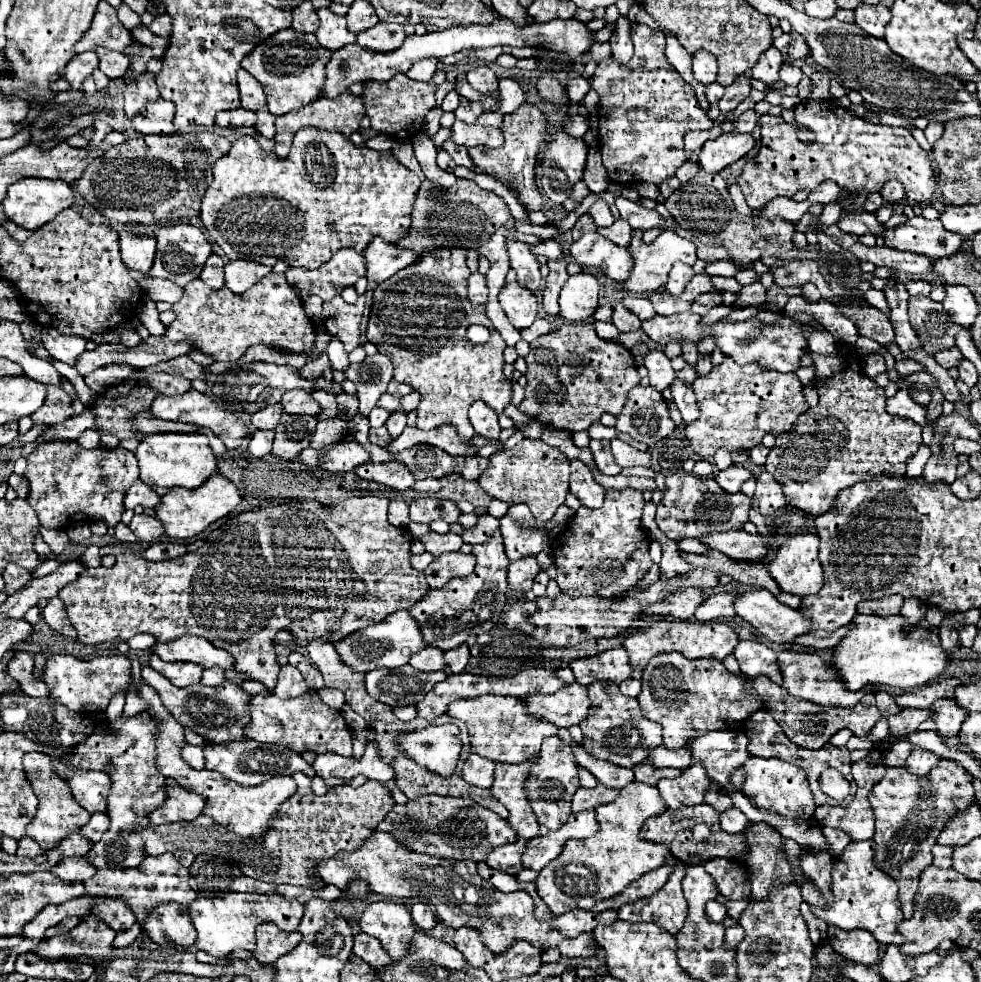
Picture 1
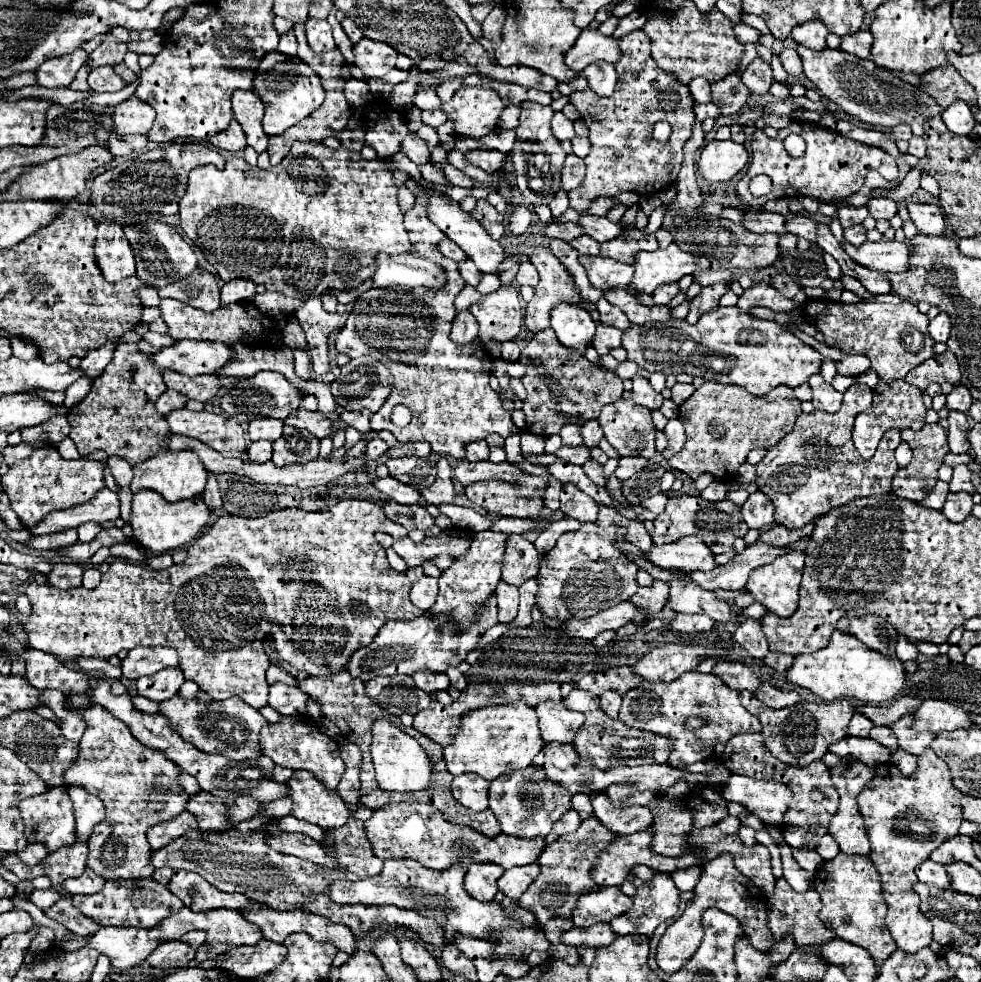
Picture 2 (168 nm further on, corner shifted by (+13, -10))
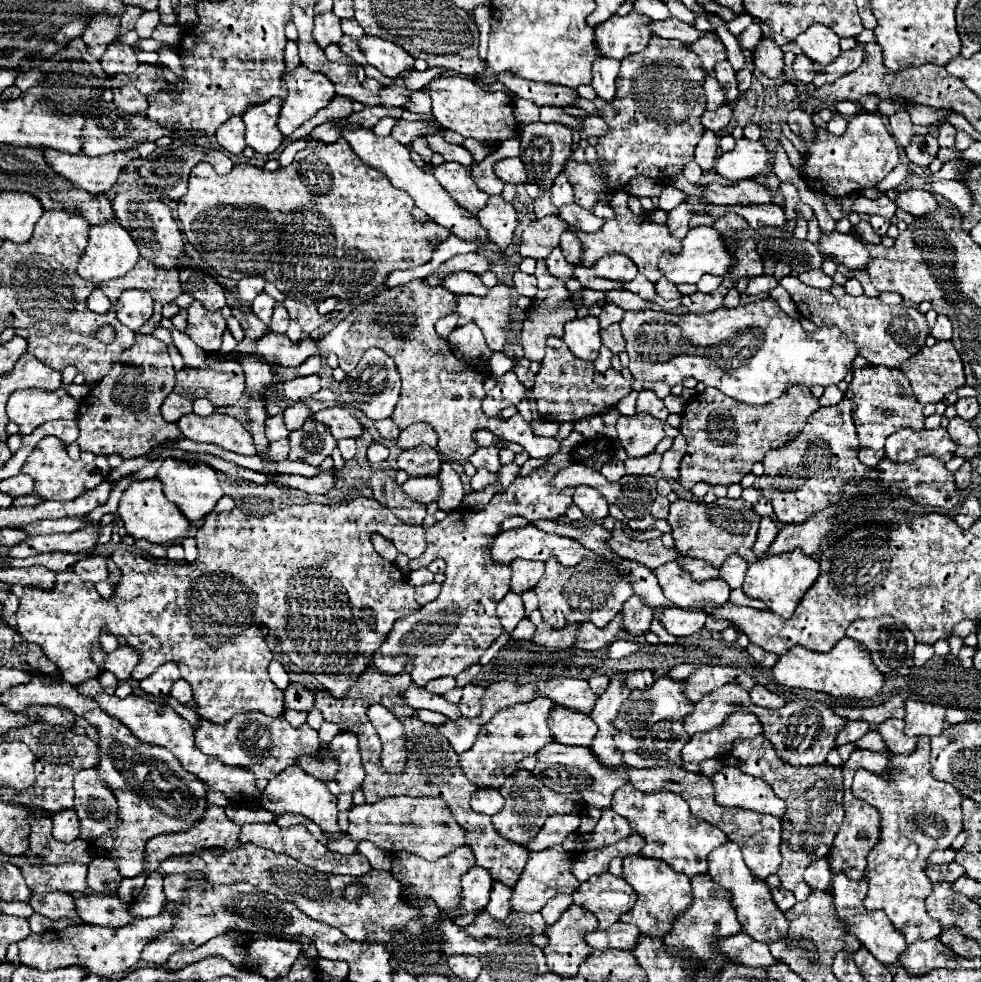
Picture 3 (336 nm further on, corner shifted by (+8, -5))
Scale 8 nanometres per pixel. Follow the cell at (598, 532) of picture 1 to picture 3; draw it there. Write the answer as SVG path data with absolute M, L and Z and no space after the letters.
M546 560L546 572L534 592L540 600L540 612L548 626L560 630L566 624L574 622L592 622L596 628L604 628L620 610L622 604L634 594L630 584L614 572L614 568L606 568L608 564L590 564L584 560L578 568L562 568L558 560Z

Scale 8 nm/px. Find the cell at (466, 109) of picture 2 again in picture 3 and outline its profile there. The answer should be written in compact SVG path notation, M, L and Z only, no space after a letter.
M440 76L426 84L424 90L432 98L432 116L444 130L454 130L464 138L480 142L504 142L518 136L512 100L504 92L484 92L468 76Z

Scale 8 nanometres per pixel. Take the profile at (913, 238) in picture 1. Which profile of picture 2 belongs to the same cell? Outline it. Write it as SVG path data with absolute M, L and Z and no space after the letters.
M845 241L843 249L847 255L857 261L859 265L865 265L867 269L877 269L885 273L901 273L909 269L909 259L911 259L911 245L907 241L865 241L861 247L853 247Z

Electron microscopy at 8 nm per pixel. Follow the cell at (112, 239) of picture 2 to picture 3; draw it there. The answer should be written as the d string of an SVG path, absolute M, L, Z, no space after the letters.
M116 220L102 226L92 226L90 236L88 236L88 246L82 252L80 262L78 262L78 276L84 280L90 280L92 284L114 280L130 272L136 266L138 258L140 258L140 252L138 252L136 242Z

